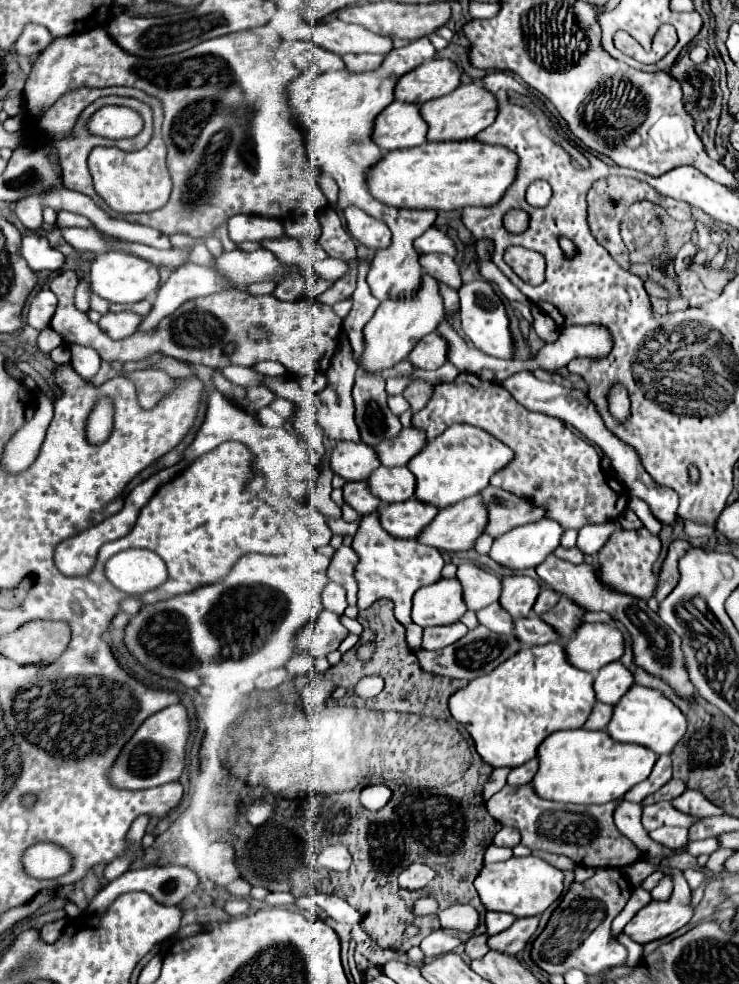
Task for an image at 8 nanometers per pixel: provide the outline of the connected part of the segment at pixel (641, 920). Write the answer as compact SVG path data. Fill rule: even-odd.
M673 870L673 880L675 888L667 900L651 900L623 928L623 932L629 934L635 942L645 944L651 940L665 938L691 920L693 906L689 884L679 870Z

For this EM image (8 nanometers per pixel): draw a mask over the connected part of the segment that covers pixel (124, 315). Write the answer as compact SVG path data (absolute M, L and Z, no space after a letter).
M123 310L123 312L109 312L103 314L99 320L99 328L113 340L121 340L127 338L131 334L137 332L139 324L143 322L143 316L135 314L133 310Z

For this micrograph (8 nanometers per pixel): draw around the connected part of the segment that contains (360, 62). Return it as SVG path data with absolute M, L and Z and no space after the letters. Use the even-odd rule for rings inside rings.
M345 54L343 60L351 72L365 72L365 70L375 70L383 62L383 56L379 56L379 54Z

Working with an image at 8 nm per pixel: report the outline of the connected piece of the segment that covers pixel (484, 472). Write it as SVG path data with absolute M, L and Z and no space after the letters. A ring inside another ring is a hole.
M453 424L443 434L429 440L425 448L417 456L413 456L413 460L407 466L417 480L415 496L421 502L429 502L437 508L447 508L487 488L489 478L495 472L509 466L513 458L513 450L489 432L471 424Z

